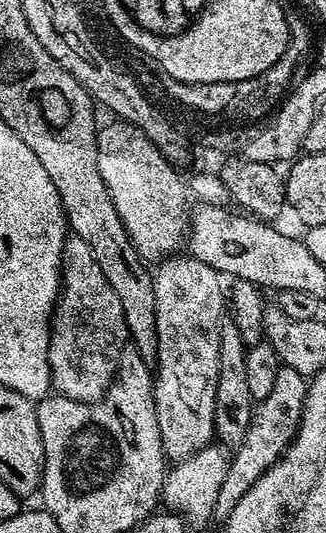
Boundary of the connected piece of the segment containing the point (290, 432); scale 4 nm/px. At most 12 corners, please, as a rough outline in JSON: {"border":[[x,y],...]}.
{"border":[[281,365],[231,456],[226,517],[296,437],[305,376]]}

